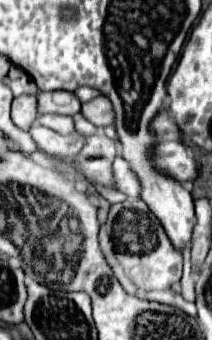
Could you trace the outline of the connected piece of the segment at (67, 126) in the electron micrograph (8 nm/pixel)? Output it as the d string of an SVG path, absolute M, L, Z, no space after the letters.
M39 115L37 123L45 125L45 127L51 127L57 133L71 133L75 129L73 119L65 117L65 115Z

